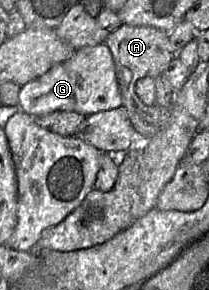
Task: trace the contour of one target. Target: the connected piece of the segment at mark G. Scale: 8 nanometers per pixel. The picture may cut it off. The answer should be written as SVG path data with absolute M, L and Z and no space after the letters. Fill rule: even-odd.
M106 45L81 47L64 62L54 65L41 77L21 86L19 109L33 117L56 111L70 111L89 116L122 106L113 56Z

